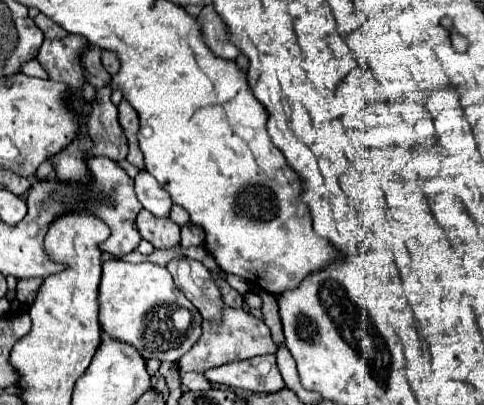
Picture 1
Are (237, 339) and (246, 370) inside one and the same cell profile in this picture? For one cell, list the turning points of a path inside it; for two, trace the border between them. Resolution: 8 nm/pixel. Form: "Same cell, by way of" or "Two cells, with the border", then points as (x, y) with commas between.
Two cells, with the border (205, 374), (205, 372), (208, 369), (219, 367), (220, 365), (224, 365), (224, 363), (244, 359), (251, 359), (260, 355), (275, 354)

